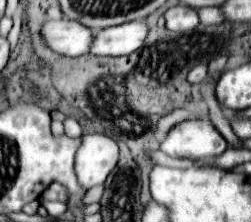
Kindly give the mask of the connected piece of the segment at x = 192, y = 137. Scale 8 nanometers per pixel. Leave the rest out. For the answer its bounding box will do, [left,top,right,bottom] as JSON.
[160,119,228,159]

